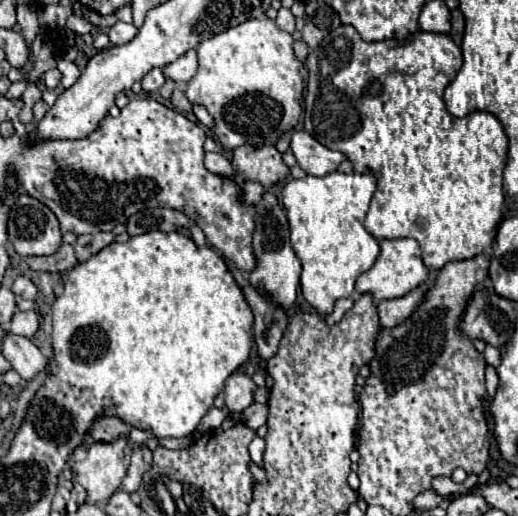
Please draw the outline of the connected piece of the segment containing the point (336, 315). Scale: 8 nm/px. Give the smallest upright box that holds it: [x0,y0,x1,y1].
[331,297,353,323]

